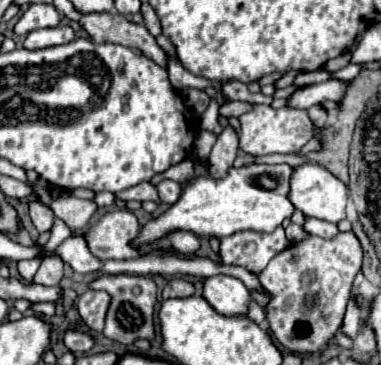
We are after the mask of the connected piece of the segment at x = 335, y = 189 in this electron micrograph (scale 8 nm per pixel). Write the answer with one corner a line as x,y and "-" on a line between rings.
303,163
293,167
293,175
289,179
289,201
295,209
303,211
303,215
325,219
331,223
339,223
345,219
345,207
347,207
347,185
337,181
327,169
315,163

